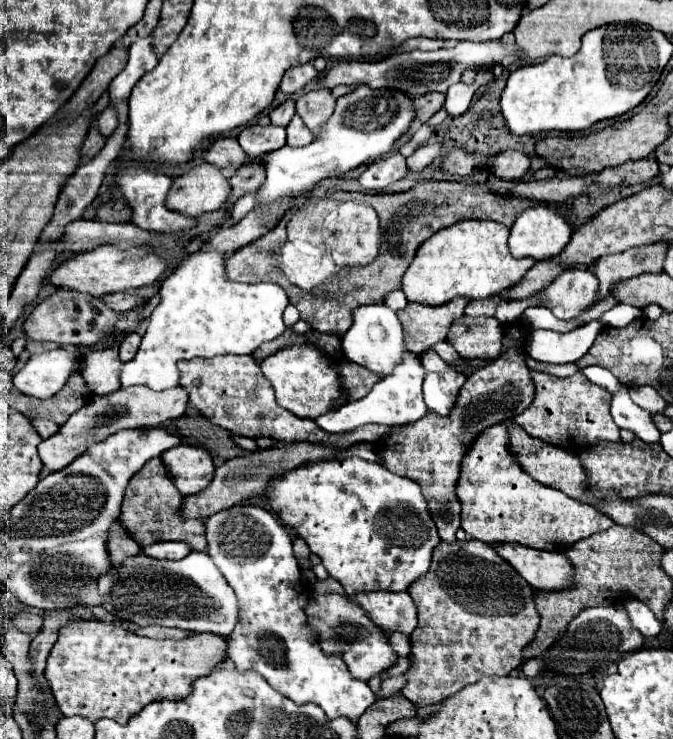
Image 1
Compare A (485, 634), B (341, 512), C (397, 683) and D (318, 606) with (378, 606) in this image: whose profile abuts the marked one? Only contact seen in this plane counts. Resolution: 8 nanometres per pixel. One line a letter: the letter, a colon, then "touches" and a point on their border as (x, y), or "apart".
A: touches (416, 610)
B: touches (378, 590)
C: apart
D: touches (367, 615)

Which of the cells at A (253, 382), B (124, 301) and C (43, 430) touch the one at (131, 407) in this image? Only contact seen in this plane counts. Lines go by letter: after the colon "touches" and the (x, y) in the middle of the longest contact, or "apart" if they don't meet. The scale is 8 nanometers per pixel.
A: touches (185, 392)
B: apart
C: touches (52, 434)

